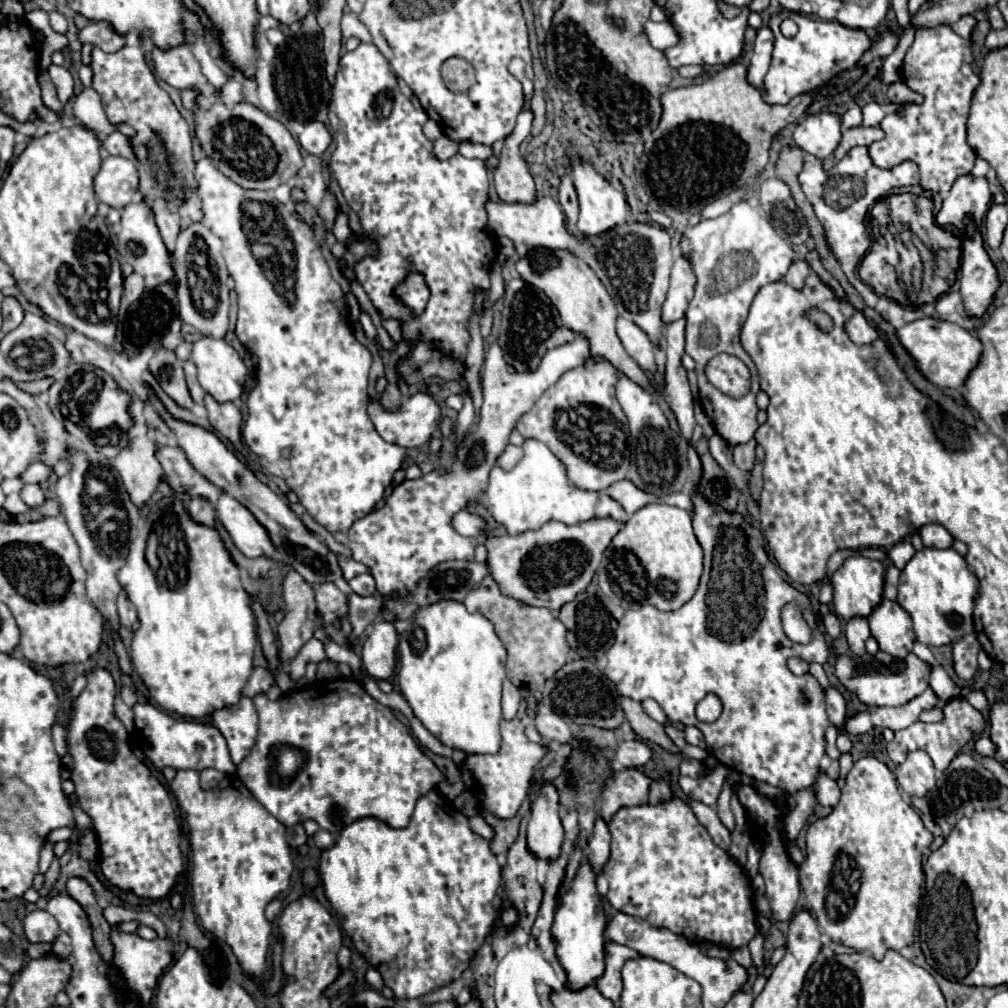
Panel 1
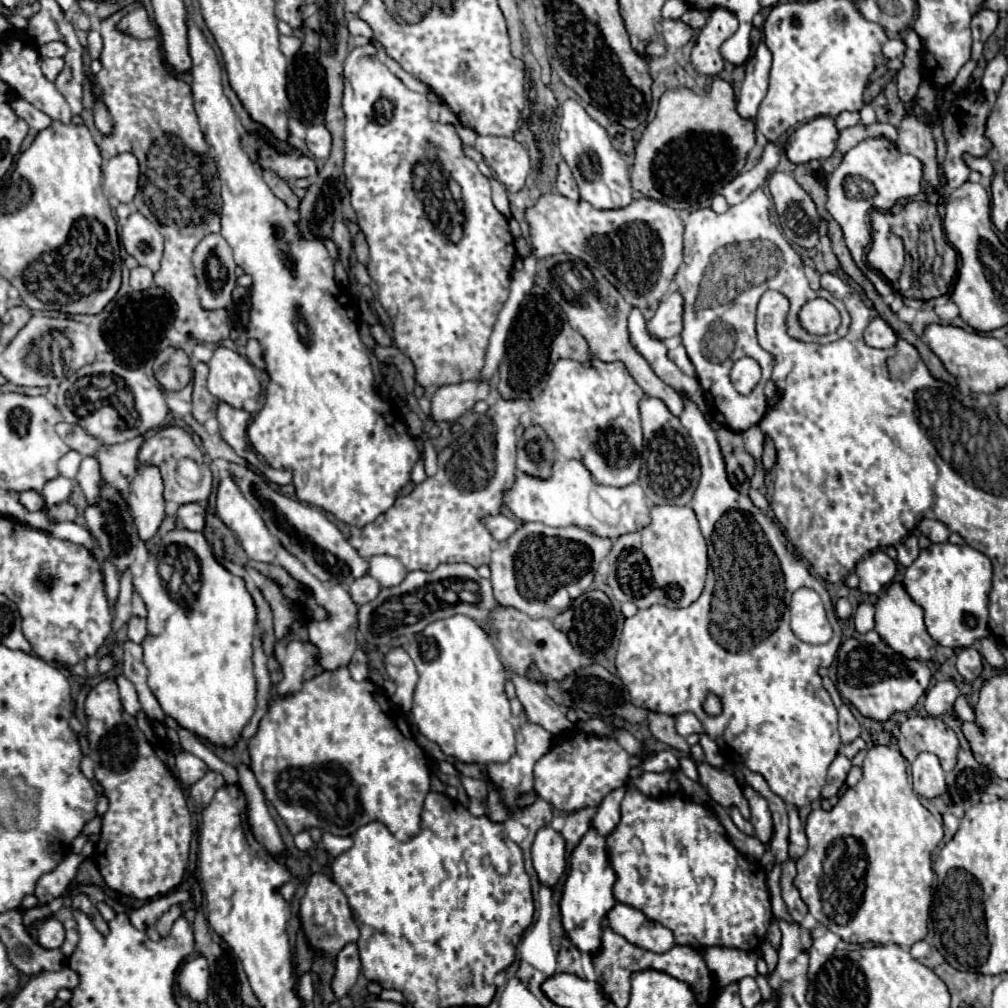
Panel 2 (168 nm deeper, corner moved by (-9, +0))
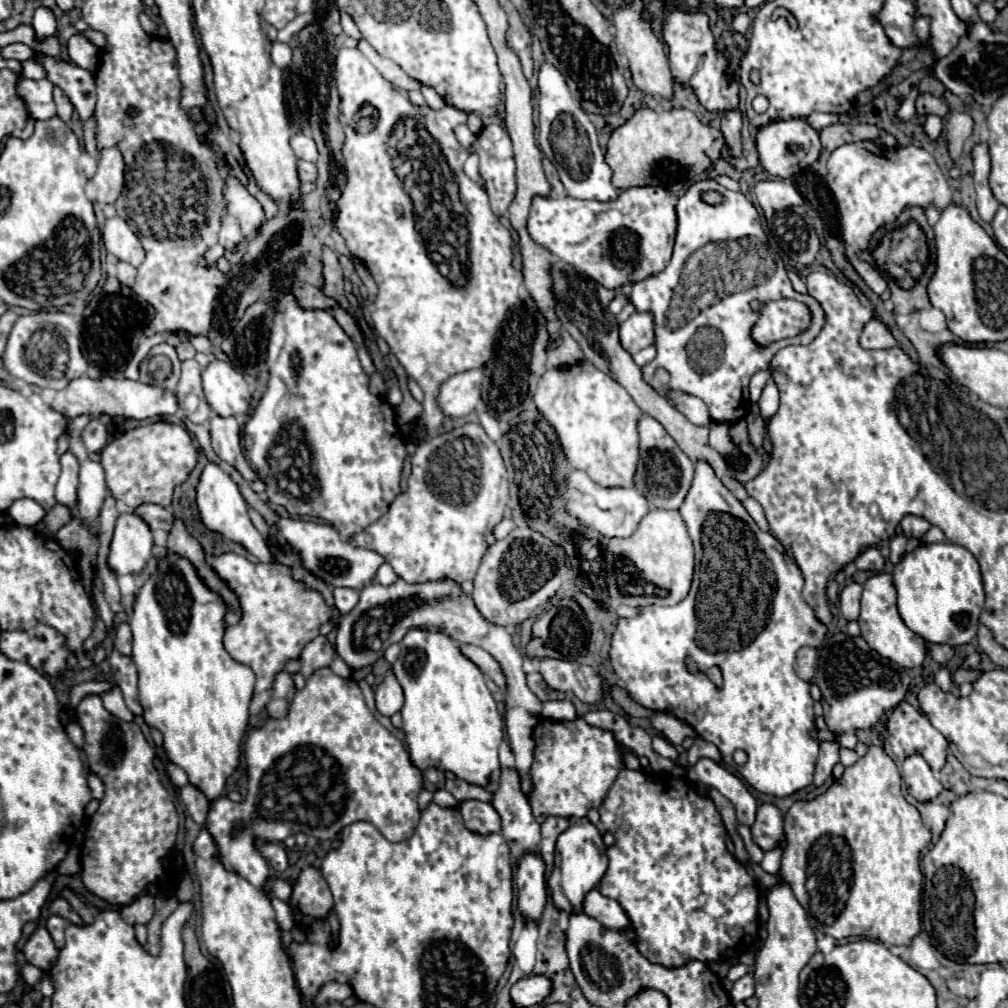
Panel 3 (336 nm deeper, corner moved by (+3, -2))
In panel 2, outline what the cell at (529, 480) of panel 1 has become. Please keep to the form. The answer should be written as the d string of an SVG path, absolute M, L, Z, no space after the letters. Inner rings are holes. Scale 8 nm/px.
M555 459L551 477L547 479L517 473L513 487L503 493L503 503L519 521L539 521L549 527L579 525L611 539L645 527L649 523L651 509L639 483L627 485L623 489L599 485L593 481L591 473L583 467L581 461L569 459Z

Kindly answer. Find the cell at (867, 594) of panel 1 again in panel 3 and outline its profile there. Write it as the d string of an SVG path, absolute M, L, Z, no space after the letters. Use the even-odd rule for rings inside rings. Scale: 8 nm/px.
M869 547L855 559L855 565L857 565L857 569L879 573L879 571L883 571L883 557L875 547Z

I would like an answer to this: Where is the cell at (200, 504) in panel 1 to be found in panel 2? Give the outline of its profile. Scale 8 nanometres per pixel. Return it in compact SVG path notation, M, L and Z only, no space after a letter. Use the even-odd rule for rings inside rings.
M187 503L187 505L181 505L181 507L177 509L177 517L179 517L179 521L183 523L185 529L203 531L207 511L205 511L205 507L199 505L199 503Z

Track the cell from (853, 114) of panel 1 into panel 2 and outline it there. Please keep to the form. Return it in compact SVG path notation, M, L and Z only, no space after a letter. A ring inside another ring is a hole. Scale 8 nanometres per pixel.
M839 113L837 115L837 127L839 129L847 129L847 127L853 127L853 125L859 125L859 123L861 123L859 113Z

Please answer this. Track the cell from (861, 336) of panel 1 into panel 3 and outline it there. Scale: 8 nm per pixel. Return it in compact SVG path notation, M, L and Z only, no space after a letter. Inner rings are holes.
M871 319L863 329L861 345L865 349L889 349L889 347L895 347L895 339L881 321Z

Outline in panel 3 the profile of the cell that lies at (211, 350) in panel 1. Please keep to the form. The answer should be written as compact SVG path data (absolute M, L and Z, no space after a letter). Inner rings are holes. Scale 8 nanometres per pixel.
M215 359L203 369L203 391L209 407L223 417L247 415L251 407L251 391L239 371L227 361Z

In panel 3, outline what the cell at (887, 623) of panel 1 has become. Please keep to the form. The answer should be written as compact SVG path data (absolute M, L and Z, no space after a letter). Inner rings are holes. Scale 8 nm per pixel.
M877 573L865 581L865 591L861 597L861 615L857 619L861 627L861 637L869 643L873 651L879 651L885 659L899 663L901 667L919 667L927 655L925 639L915 635L899 617L897 611L897 591L891 573Z

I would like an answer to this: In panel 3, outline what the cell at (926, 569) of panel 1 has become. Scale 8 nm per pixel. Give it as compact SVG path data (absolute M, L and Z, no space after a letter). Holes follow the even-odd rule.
M921 543L915 551L903 555L893 571L897 587L897 607L903 623L929 643L947 643L947 645L965 645L969 643L979 627L979 613L985 603L981 571L977 559L959 545L953 543Z

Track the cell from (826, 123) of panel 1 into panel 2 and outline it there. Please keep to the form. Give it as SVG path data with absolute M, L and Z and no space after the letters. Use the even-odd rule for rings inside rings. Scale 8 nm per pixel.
M815 117L803 125L799 125L789 137L785 155L791 163L807 163L811 159L827 159L837 147L839 131L835 127L833 117Z

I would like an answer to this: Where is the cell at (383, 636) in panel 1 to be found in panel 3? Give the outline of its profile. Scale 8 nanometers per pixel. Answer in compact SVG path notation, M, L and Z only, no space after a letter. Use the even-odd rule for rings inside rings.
M387 671L385 679L375 689L375 705L377 705L377 711L385 717L391 717L403 707L403 689L399 687L391 671Z

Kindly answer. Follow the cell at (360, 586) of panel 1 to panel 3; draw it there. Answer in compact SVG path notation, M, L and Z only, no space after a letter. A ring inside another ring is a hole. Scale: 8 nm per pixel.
M335 589L333 597L335 597L335 607L339 609L339 613L347 615L357 605L359 591L355 591L355 589Z

